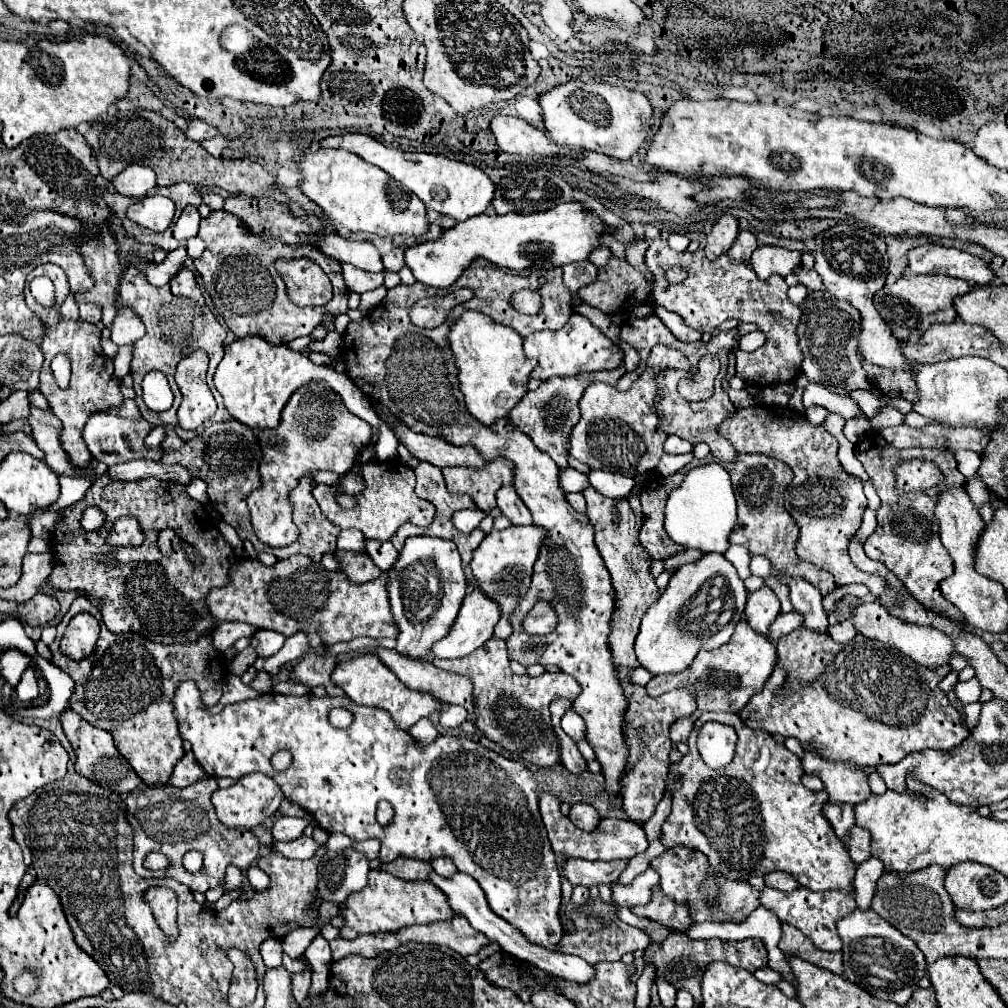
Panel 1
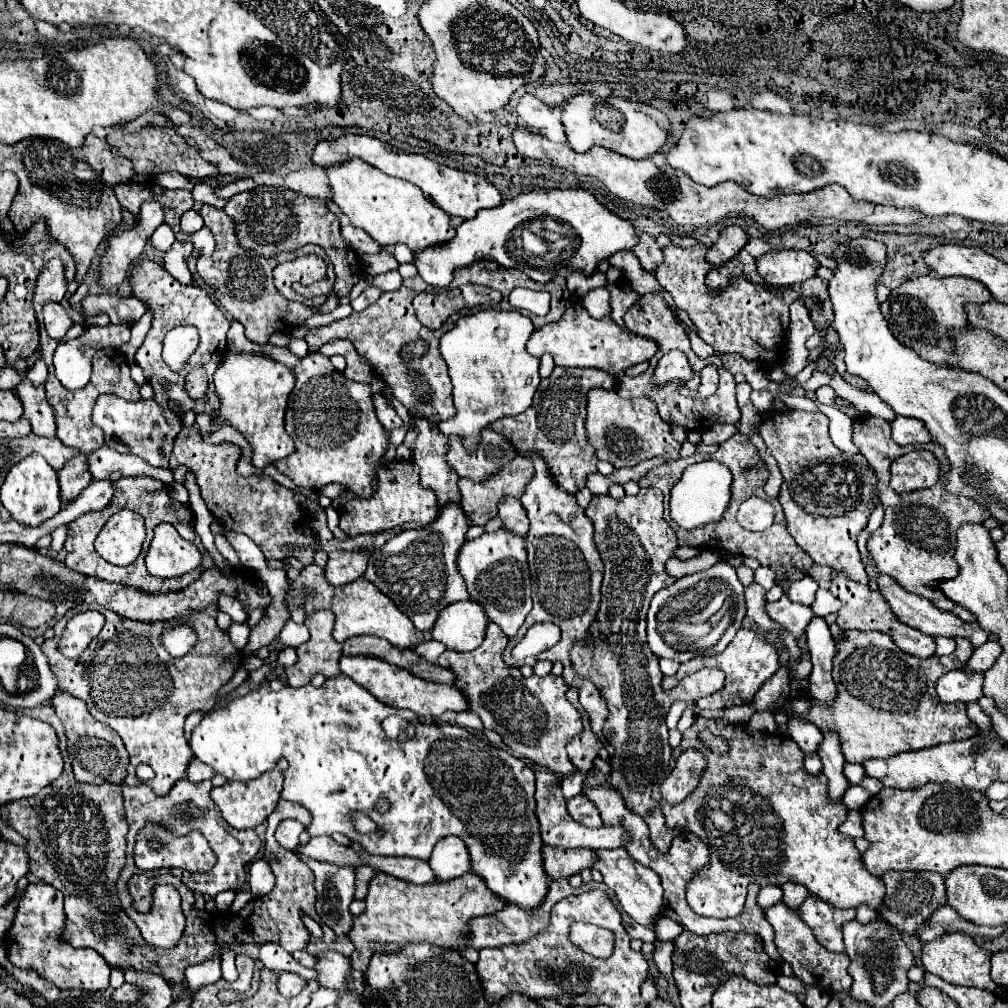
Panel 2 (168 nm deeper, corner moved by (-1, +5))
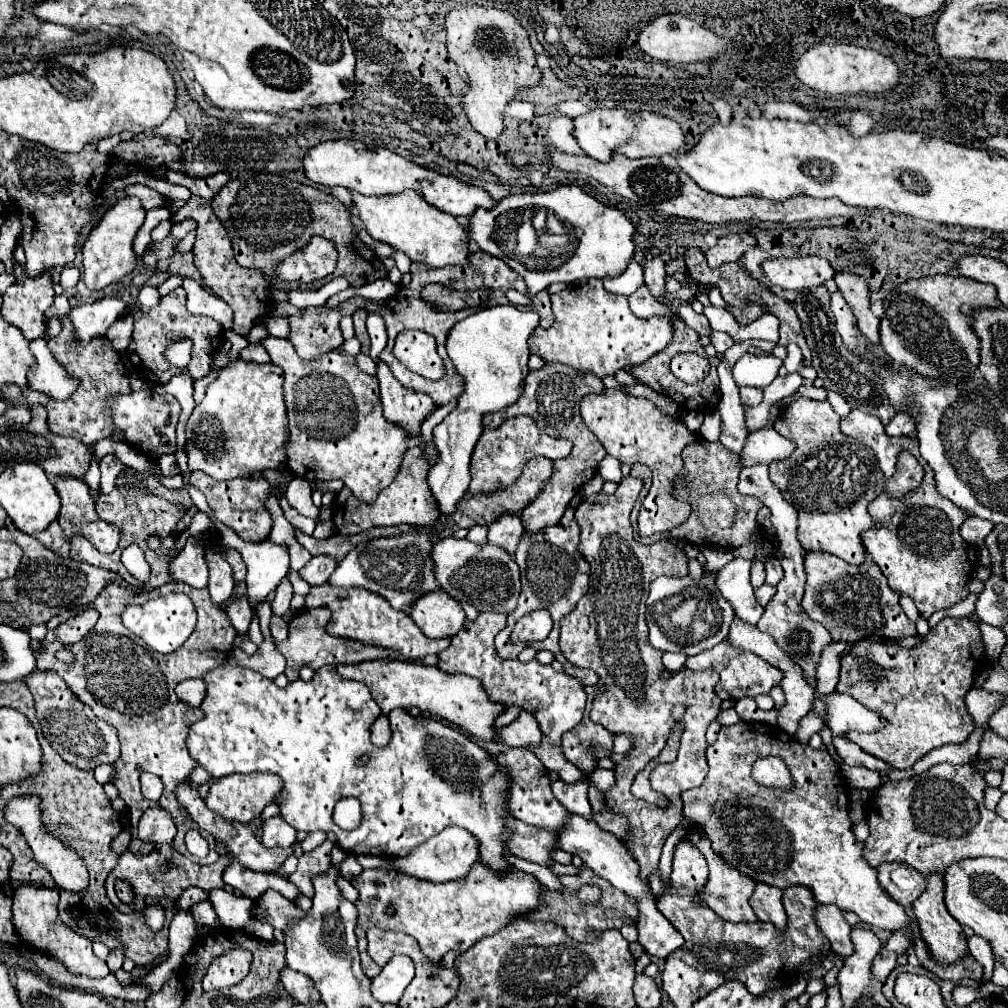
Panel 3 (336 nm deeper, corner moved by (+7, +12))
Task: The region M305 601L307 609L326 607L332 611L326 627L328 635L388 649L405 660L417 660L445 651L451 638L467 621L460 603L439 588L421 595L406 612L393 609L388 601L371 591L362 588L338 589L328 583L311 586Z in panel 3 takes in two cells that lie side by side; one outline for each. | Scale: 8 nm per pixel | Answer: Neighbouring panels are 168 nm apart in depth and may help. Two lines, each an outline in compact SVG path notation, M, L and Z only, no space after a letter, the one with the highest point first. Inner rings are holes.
M323 583L323 585L311 586L305 601L307 609L326 607L332 611L332 617L326 627L328 635L388 649L405 660L417 660L426 655L438 655L445 651L451 643L450 637L429 639L412 622L407 613L393 609L392 606L389 606L388 601L362 588L344 590Z
M439 588L421 595L405 613L429 639L454 638L467 621L460 603Z

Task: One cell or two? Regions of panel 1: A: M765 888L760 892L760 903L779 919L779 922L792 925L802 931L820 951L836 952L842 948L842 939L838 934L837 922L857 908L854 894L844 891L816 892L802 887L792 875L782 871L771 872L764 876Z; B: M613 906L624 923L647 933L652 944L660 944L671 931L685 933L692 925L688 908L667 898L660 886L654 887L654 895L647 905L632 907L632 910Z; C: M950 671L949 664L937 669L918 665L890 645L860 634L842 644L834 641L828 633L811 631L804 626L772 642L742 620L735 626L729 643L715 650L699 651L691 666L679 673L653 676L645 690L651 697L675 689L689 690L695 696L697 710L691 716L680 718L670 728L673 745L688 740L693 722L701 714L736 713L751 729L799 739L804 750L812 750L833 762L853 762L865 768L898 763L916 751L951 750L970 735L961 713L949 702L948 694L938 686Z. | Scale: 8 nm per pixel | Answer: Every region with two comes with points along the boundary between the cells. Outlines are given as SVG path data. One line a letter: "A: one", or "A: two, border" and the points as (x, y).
A: two, border (766, 886), (768, 885), (787, 893), (800, 886)
B: two, border (631, 912), (658, 920), (671, 930)
C: two, border (776, 642), (777, 660), (772, 672), (766, 679), (762, 689), (737, 713)

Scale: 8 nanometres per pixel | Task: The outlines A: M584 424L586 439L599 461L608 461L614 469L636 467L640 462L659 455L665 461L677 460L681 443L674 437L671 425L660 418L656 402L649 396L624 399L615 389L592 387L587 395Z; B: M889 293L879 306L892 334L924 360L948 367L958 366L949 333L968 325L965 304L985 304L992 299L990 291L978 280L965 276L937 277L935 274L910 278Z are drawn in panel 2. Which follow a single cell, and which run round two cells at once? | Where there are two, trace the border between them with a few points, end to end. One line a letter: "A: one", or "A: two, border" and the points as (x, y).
A: one
B: one

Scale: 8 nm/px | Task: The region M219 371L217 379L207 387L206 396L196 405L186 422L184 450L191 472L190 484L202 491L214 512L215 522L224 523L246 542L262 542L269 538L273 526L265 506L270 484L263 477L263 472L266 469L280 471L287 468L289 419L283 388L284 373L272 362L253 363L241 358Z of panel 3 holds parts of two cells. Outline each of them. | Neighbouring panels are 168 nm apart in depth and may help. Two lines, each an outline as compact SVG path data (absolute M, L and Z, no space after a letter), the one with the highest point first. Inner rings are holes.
M238 358L219 371L217 379L207 387L206 396L196 405L186 422L184 450L190 472L203 471L218 481L227 481L234 478L252 478L254 474L263 475L266 469L280 471L287 468L289 419L281 367L272 362L261 364Z
M193 471L190 474L190 484L202 491L210 509L214 512L215 522L224 523L246 542L262 542L269 538L273 520L266 509L265 501L270 484L263 475L254 474L252 478L218 481L203 471Z

